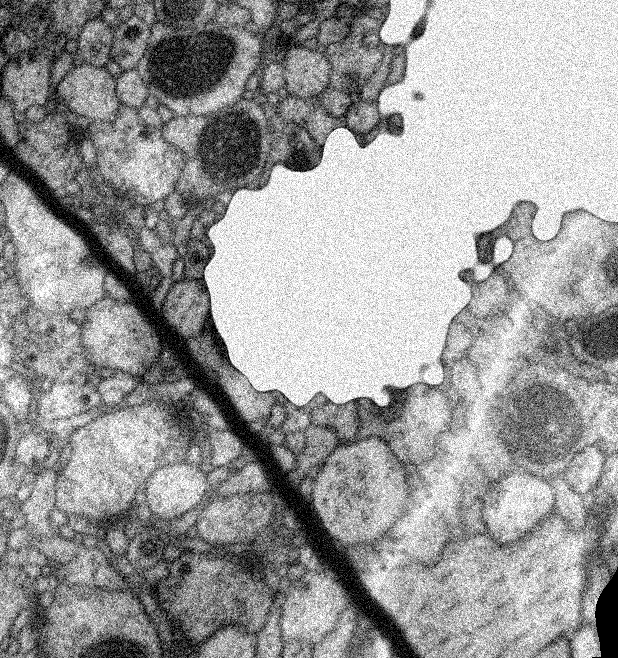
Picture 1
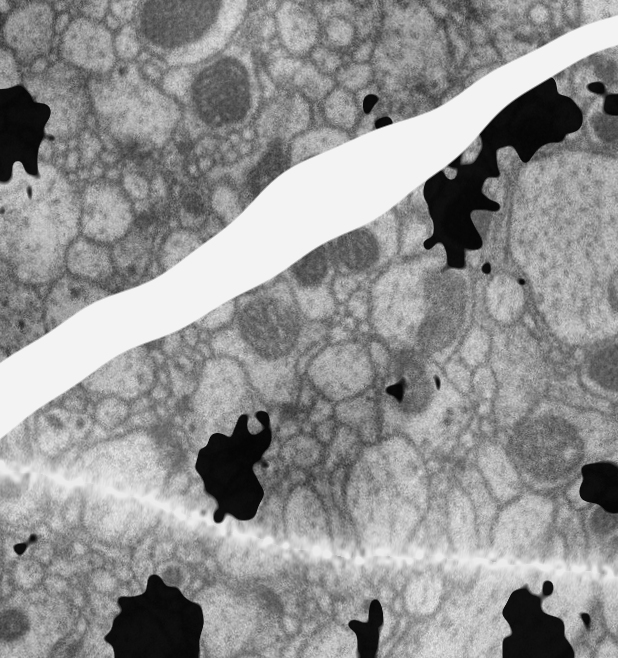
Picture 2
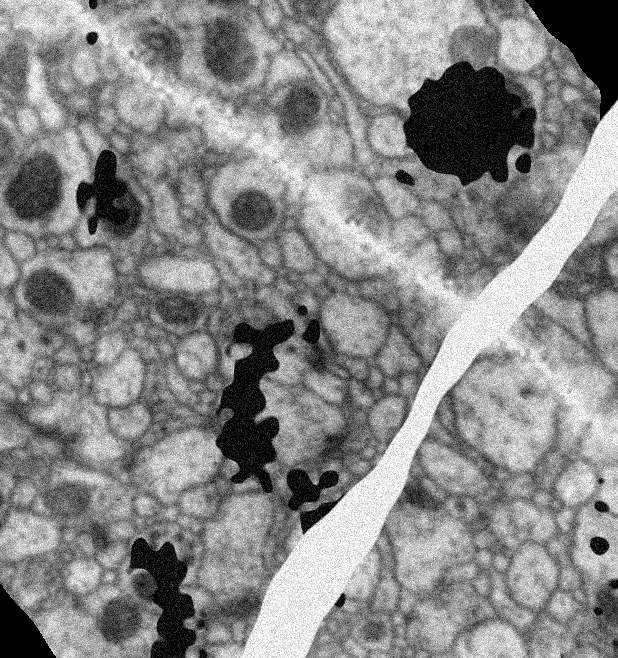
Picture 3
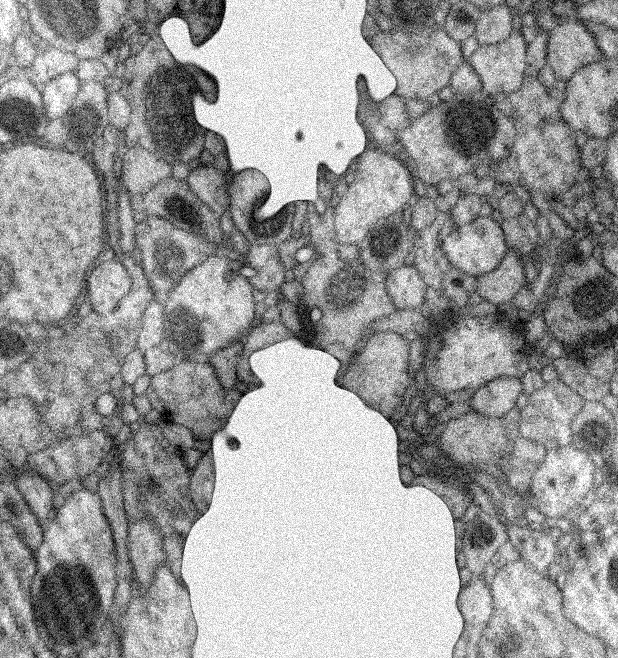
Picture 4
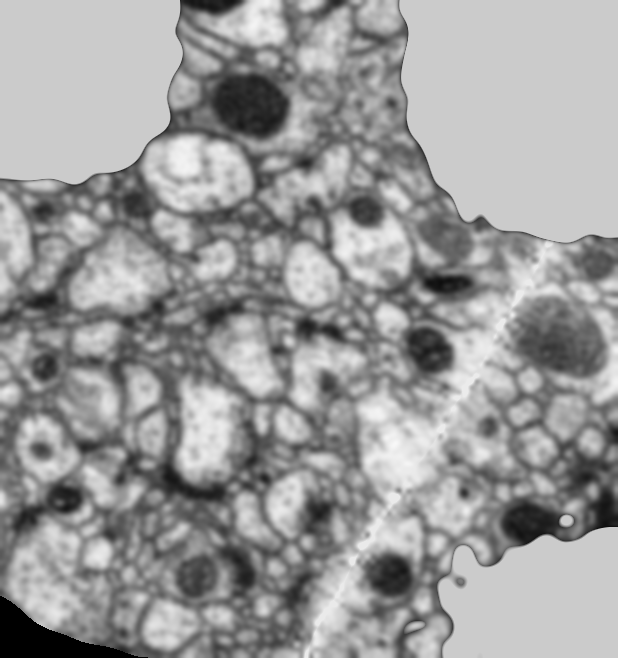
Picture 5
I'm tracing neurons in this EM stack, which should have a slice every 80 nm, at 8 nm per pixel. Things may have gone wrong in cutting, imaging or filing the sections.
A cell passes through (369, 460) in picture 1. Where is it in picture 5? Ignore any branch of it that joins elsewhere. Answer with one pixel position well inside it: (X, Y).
(190, 171)

